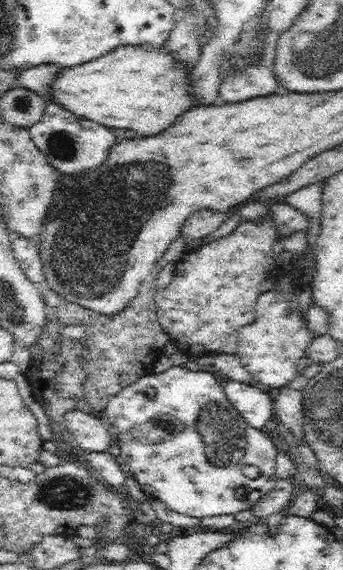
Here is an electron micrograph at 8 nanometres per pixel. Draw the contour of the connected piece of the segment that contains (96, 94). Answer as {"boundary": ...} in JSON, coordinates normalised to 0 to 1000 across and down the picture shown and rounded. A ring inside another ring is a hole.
{"boundary":[[[446,75],[359,79],[312,98],[172,126],[143,175],[172,175],[172,182],[195,182],[207,196],[230,196],[230,204],[324,226],[347,221],[382,225],[411,239],[446,239],[493,225],[563,186],[545,161],[551,151],[563,154],[551,144],[563,130],[566,116],[510,100],[487,77],[461,82]]]}

